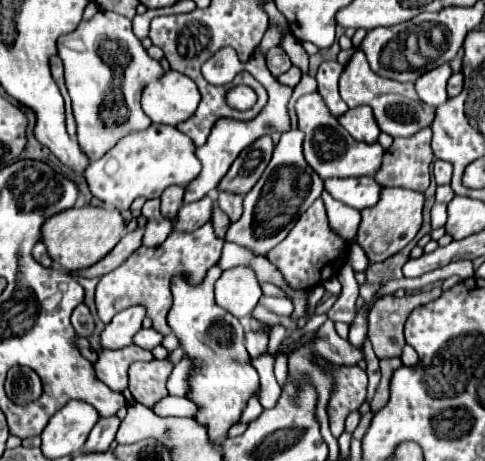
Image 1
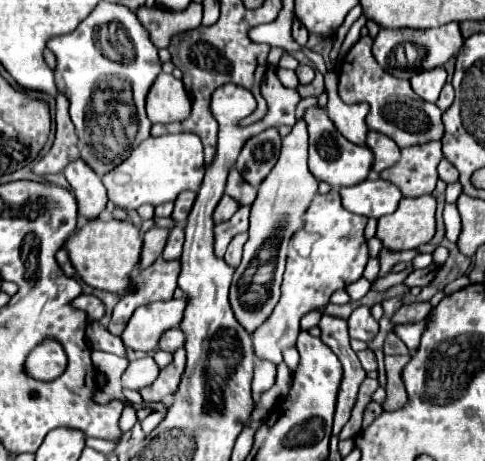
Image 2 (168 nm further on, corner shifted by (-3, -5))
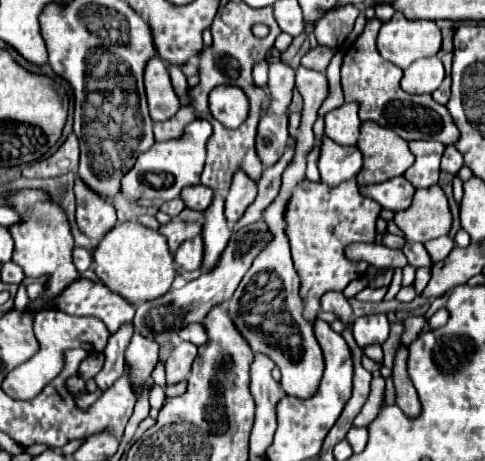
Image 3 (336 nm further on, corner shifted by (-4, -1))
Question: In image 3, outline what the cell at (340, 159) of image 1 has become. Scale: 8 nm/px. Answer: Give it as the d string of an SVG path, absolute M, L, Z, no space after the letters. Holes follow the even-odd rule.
M326 135L320 141L318 169L324 183L338 185L342 181L354 179L362 169L362 153L356 145L338 145Z

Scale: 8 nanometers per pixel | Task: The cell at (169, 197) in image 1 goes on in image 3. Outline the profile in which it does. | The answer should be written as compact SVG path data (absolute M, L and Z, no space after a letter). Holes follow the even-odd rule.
M194 185L194 187L186 187L186 191L182 191L182 201L188 209L194 209L194 211L202 211L210 205L210 199L212 199L214 191L210 187L204 187L204 185Z

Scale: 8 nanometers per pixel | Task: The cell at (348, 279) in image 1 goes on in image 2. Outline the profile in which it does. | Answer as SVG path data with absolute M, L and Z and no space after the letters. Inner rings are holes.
M359 307L351 313L349 317L349 335L351 339L359 339L359 341L373 341L373 337L379 331L379 323L373 319L371 309L369 307Z

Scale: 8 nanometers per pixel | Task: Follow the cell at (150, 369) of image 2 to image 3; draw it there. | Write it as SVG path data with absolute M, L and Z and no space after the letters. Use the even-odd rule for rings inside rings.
M156 383L150 385L150 391L148 391L148 399L150 399L150 407L154 409L160 409L162 407L162 401L164 401L164 389Z

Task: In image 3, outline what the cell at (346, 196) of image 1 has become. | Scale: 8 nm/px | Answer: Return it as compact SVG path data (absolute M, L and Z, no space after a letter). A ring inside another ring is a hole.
M394 177L384 183L374 183L374 185L360 185L360 193L364 197L374 199L380 203L384 209L390 211L402 211L412 203L414 195L412 183L408 183L404 177Z

